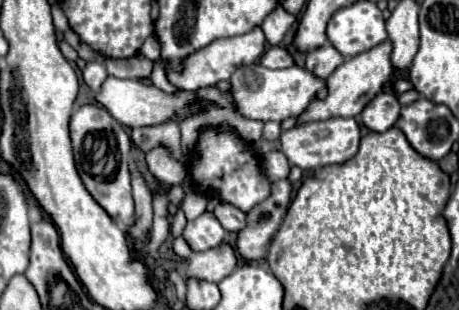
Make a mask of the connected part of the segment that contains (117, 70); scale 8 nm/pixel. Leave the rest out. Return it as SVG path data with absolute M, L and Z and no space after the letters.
M105 59L105 67L109 75L115 75L117 79L149 79L153 71L151 59Z

